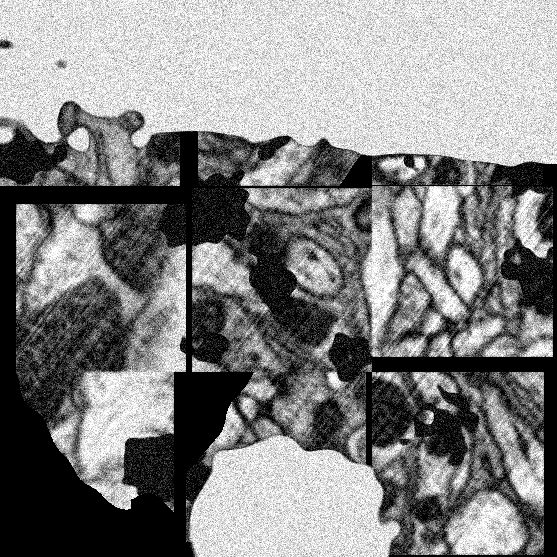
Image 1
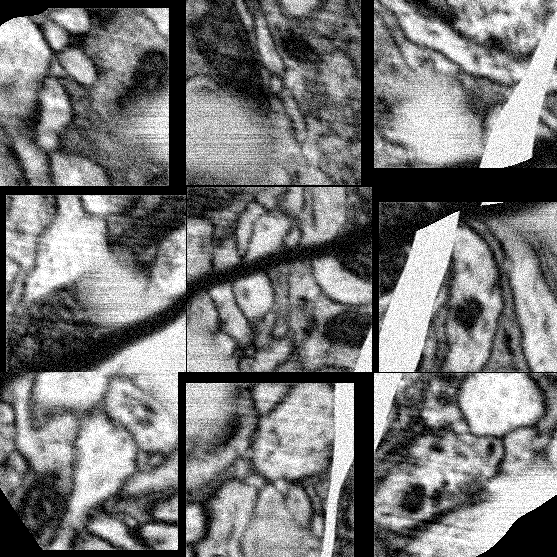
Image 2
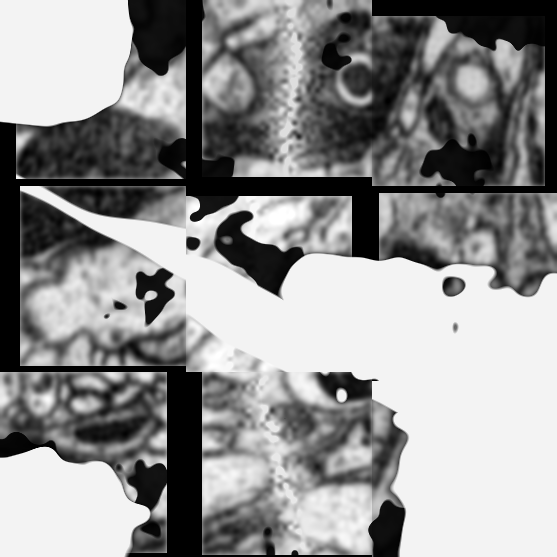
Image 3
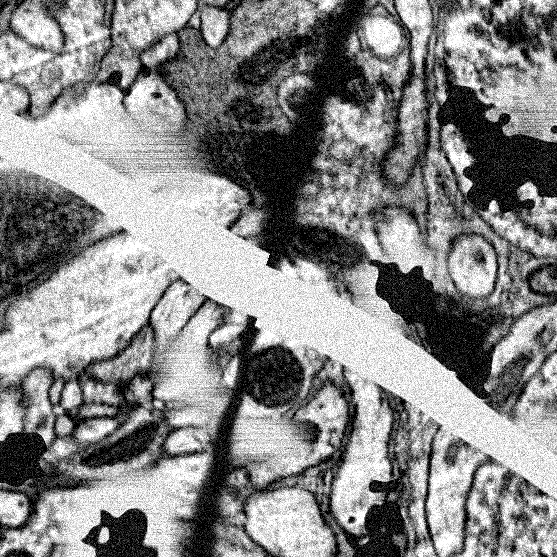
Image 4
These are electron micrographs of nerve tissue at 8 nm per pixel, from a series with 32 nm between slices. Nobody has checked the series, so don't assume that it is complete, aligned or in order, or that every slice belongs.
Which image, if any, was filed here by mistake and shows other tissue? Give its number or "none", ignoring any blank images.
none

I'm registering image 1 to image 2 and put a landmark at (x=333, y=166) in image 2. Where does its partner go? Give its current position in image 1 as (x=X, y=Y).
(x=133, y=119)

